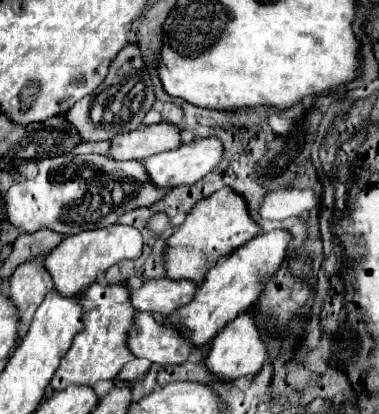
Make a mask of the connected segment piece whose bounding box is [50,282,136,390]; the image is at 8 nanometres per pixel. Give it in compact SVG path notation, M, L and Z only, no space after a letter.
M94 282L80 294L80 304L84 308L84 328L74 336L70 350L50 380L54 390L64 390L72 384L92 386L98 380L114 380L118 370L134 358L124 344L124 336L128 336L128 324L132 324L132 316L136 314L128 300L128 286L100 286Z

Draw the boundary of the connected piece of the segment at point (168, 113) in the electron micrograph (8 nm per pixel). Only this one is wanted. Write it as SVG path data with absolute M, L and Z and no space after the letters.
M166 102L162 106L162 120L168 122L168 124L180 124L182 120L182 108L178 104L172 104L172 102Z

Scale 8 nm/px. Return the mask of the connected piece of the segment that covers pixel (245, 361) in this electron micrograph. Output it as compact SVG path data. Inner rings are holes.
M244 312L238 318L234 318L222 332L216 334L210 350L204 354L204 364L208 372L216 374L220 380L226 380L226 382L238 380L244 376L254 376L262 368L264 360L266 360L266 348L264 348L264 342L260 342L260 334L256 330L252 312Z

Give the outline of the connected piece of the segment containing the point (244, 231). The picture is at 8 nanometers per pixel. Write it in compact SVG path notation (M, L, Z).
M218 190L210 198L200 200L186 220L166 238L162 250L162 264L166 276L172 280L190 280L194 284L202 284L206 280L206 272L218 264L222 256L230 256L242 244L252 240L258 234L258 224L252 222L246 202L234 190Z

